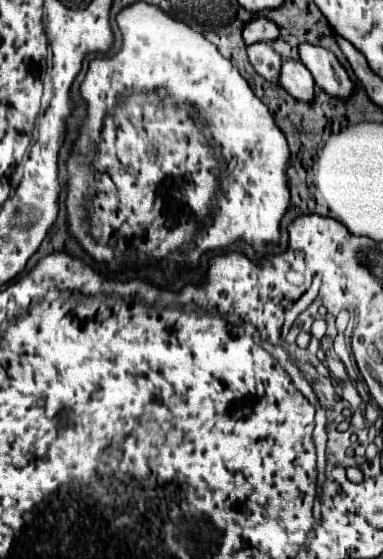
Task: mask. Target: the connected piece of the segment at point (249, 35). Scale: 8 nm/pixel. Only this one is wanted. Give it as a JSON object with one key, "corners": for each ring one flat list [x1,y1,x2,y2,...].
{"corners":[[254,17,250,19,244,29,242,29,242,35,244,35,244,41,246,45,250,43,256,43,256,41,272,41,278,37,278,25,266,17]]}

